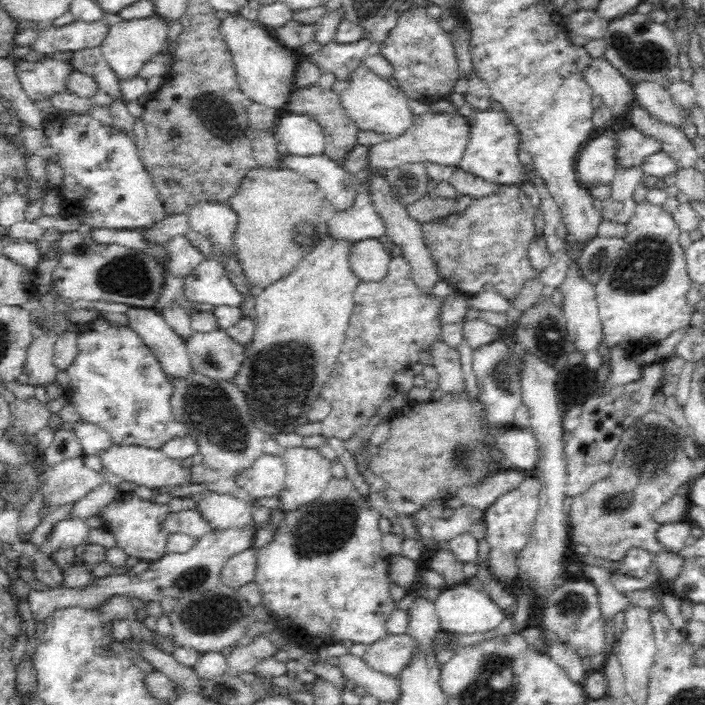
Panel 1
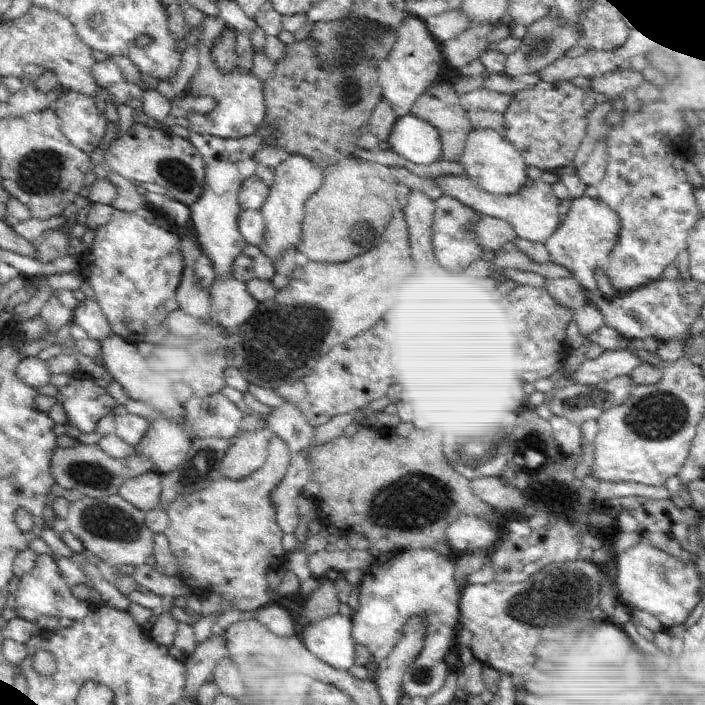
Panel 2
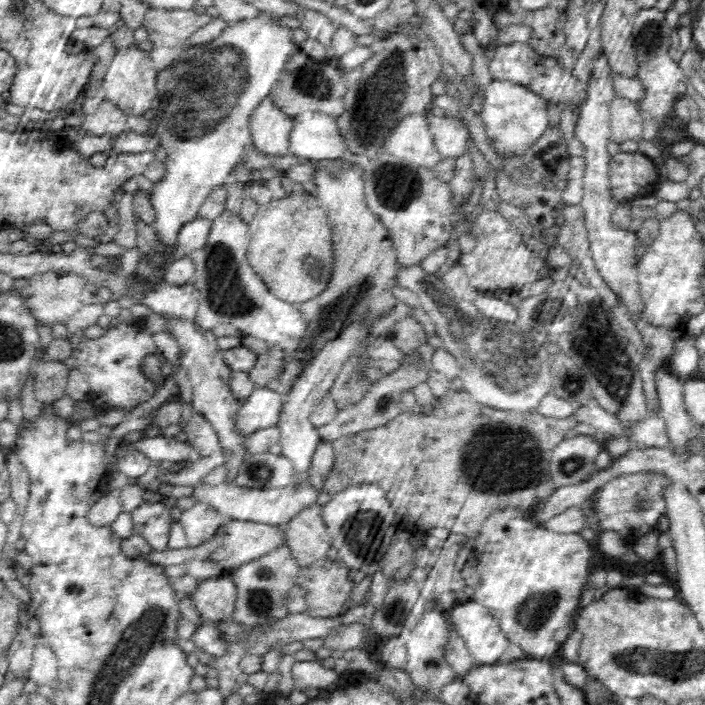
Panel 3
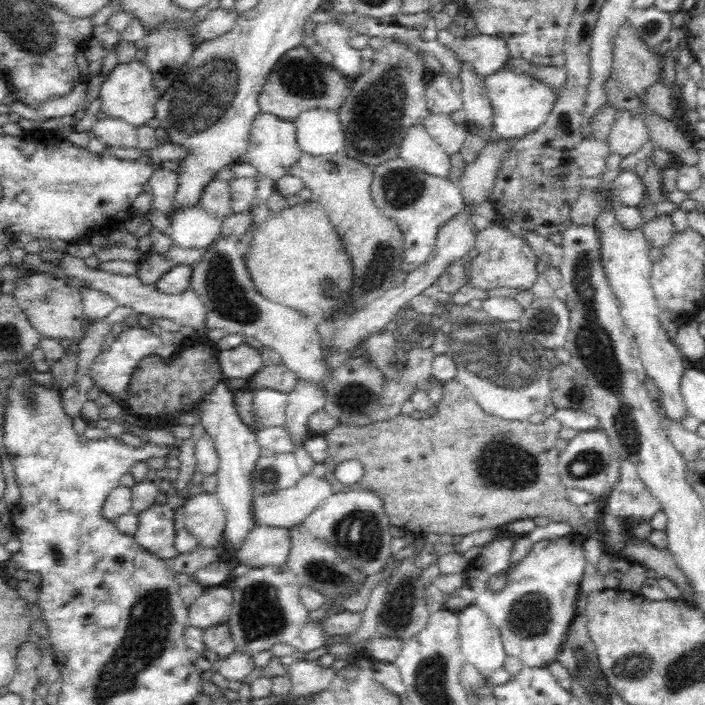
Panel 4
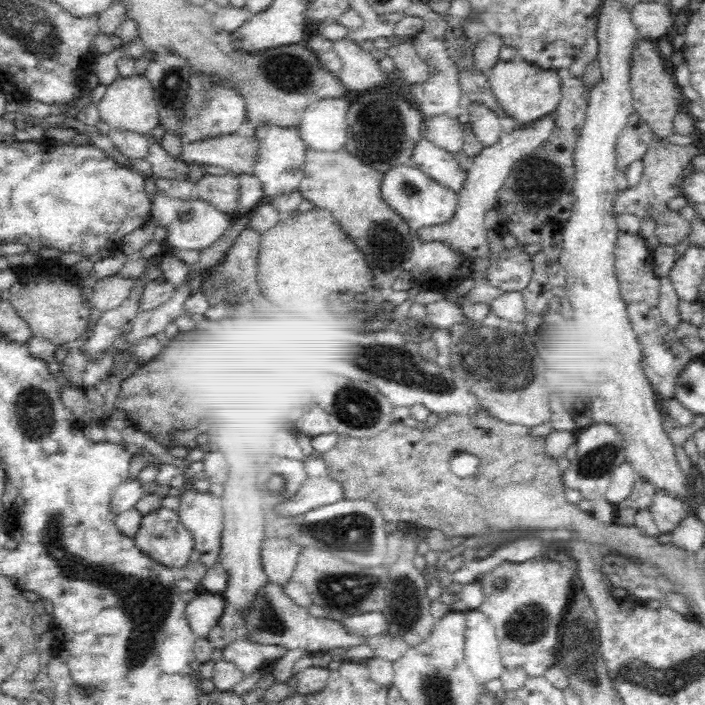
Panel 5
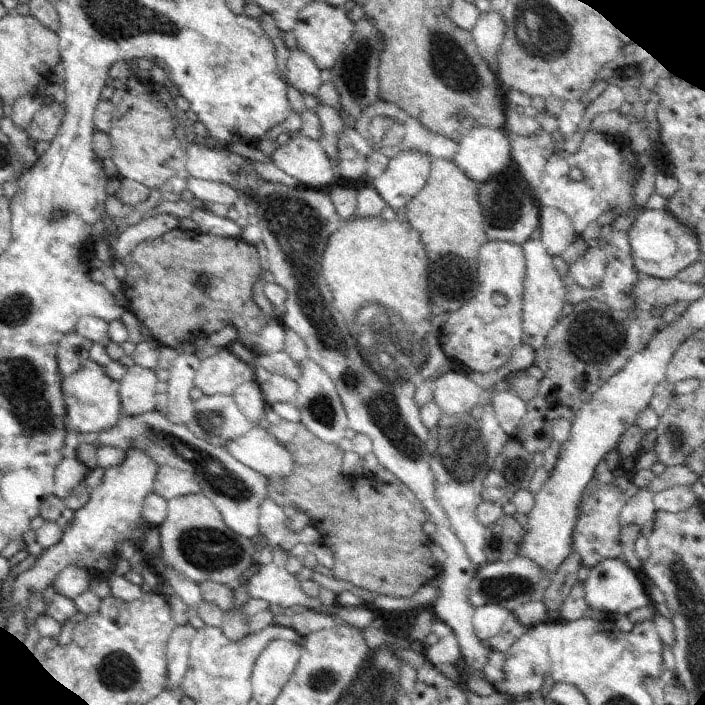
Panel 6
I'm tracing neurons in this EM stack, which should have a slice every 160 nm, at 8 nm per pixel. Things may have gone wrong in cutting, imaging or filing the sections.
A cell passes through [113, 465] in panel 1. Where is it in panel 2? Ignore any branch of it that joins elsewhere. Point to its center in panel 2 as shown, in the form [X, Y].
[131, 370]

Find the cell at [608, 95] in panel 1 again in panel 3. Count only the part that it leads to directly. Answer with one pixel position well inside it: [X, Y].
[626, 125]

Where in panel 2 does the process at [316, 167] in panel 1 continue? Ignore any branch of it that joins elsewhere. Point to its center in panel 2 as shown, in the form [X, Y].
[419, 213]

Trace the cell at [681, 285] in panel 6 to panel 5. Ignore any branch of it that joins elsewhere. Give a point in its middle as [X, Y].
[465, 234]

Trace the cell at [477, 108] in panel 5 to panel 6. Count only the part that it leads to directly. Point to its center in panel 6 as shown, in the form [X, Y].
[590, 270]

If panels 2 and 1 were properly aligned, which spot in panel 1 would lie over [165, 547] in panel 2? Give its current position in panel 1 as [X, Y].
[281, 613]

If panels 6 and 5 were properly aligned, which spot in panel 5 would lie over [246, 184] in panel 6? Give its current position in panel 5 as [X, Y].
[166, 283]

